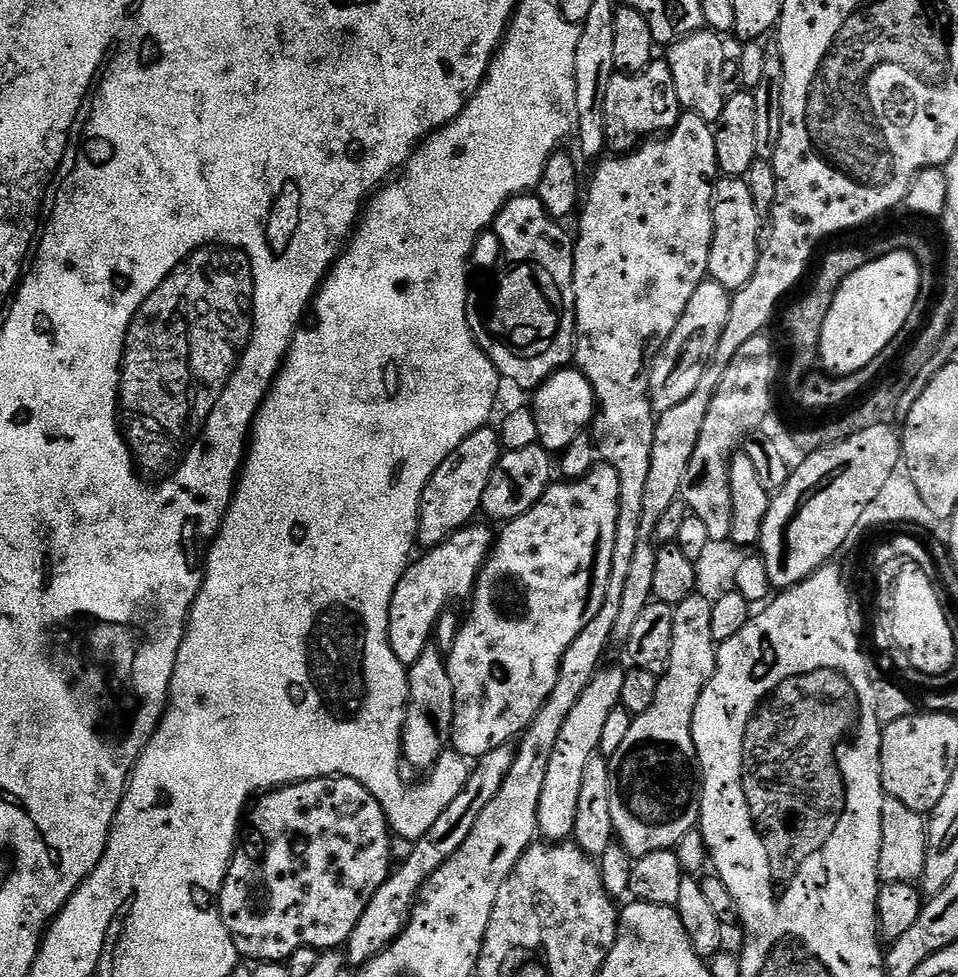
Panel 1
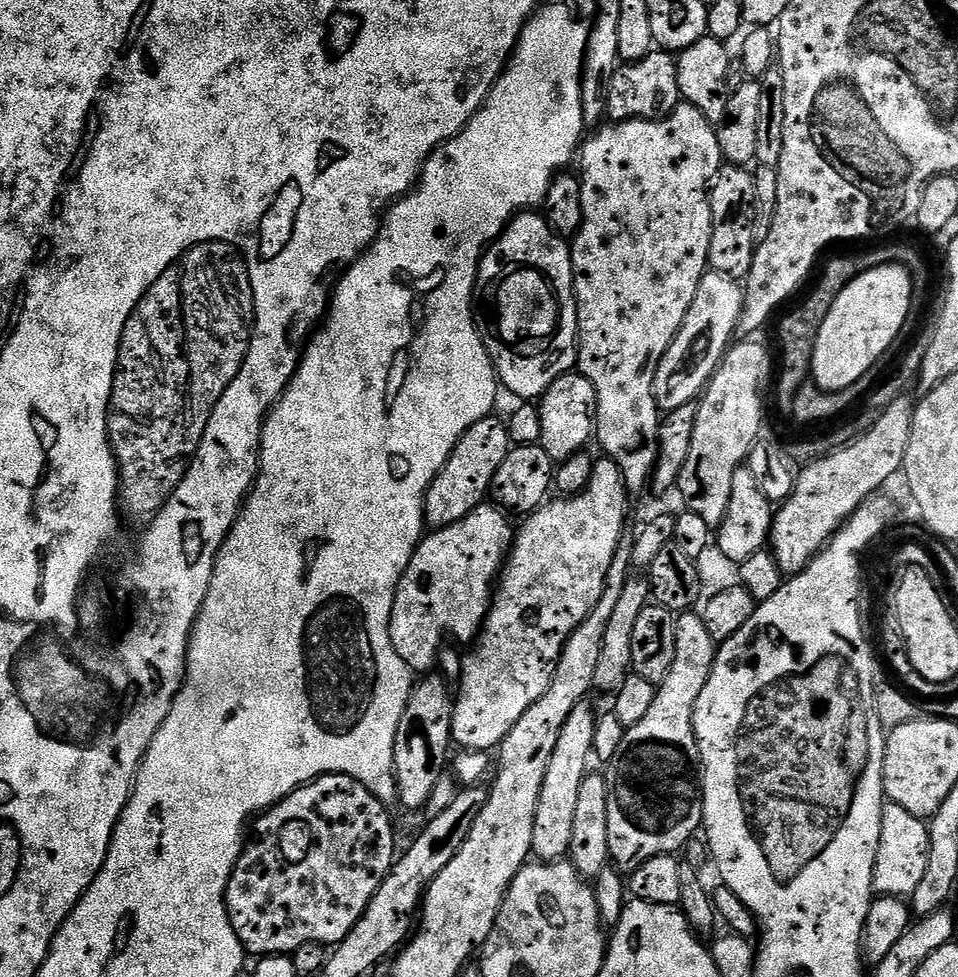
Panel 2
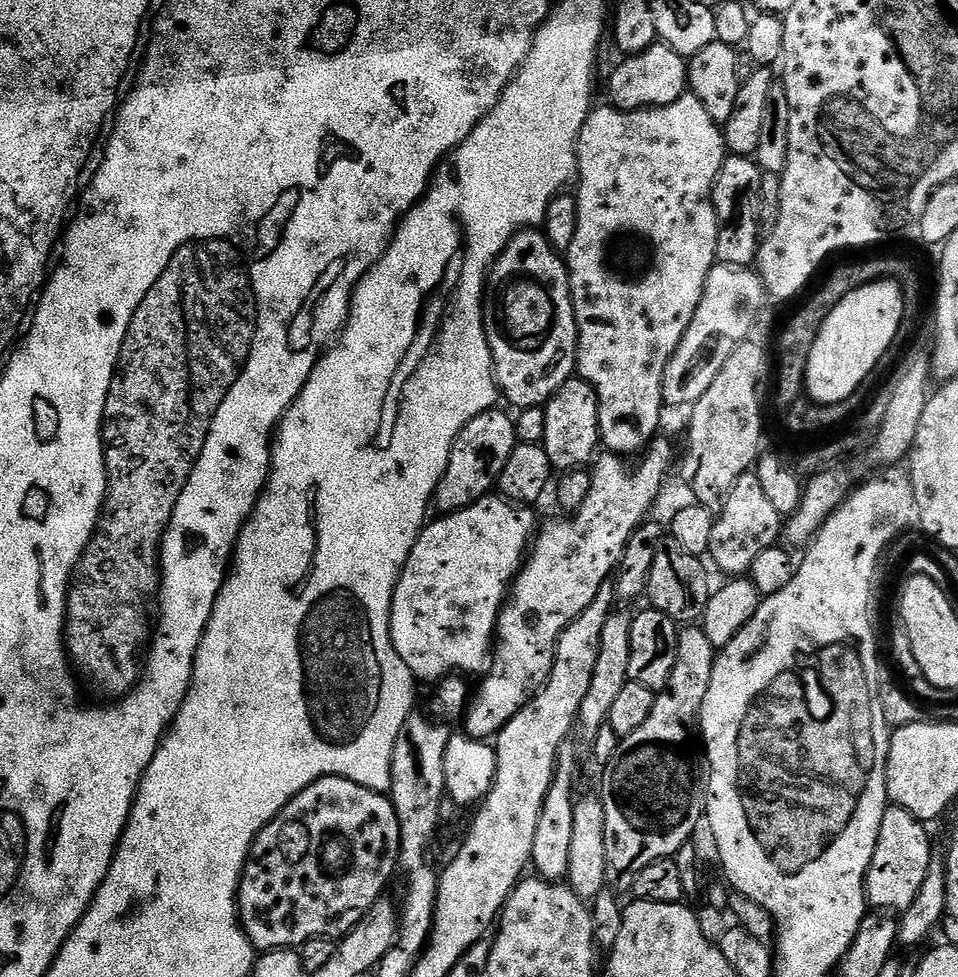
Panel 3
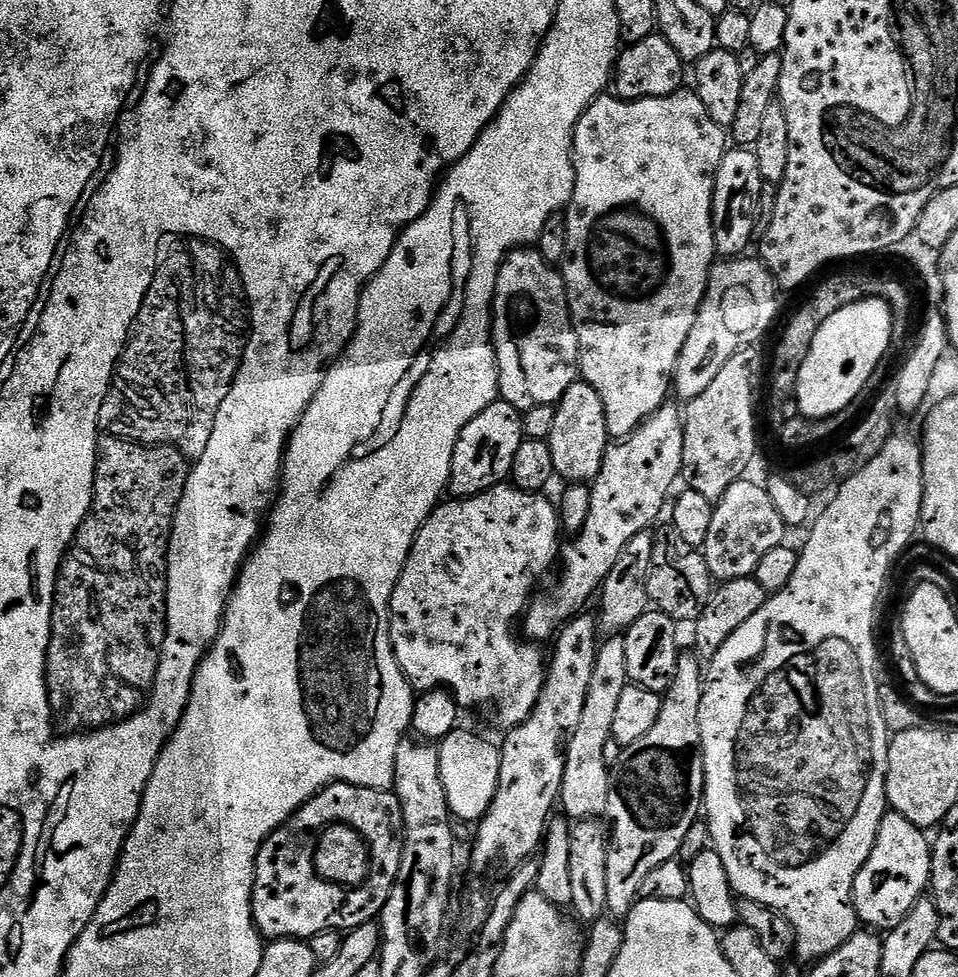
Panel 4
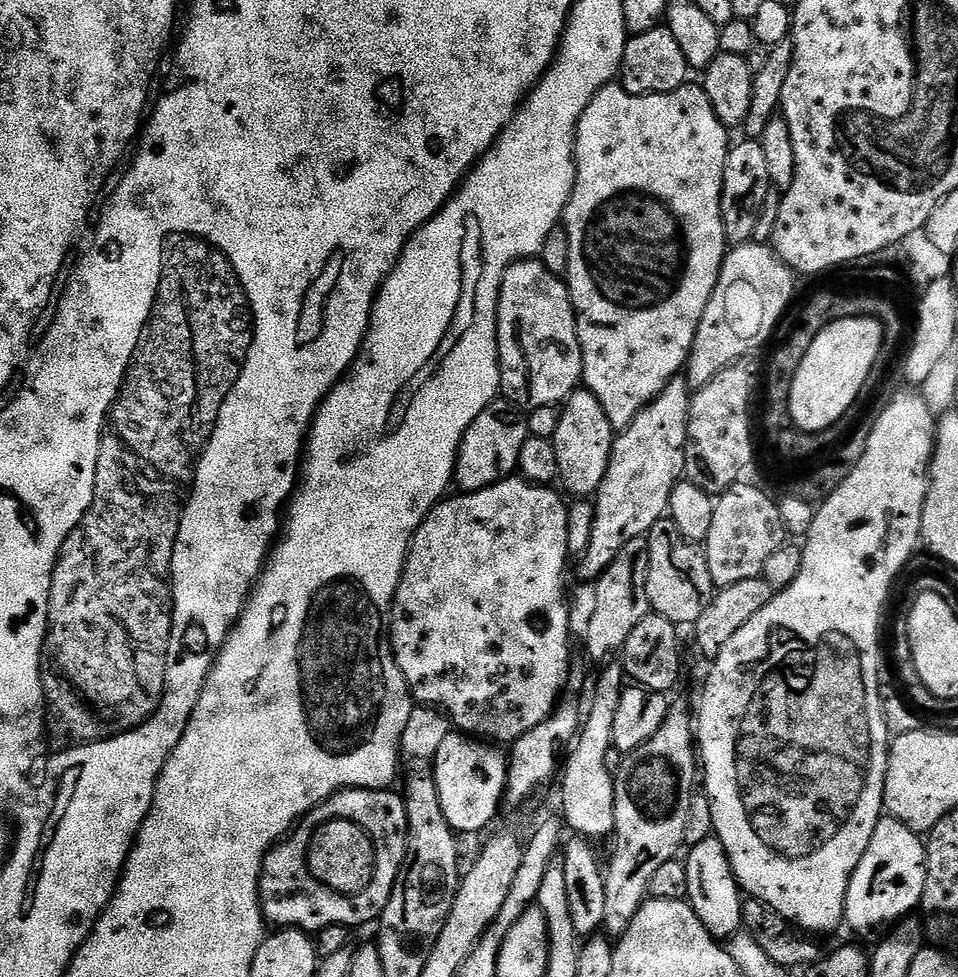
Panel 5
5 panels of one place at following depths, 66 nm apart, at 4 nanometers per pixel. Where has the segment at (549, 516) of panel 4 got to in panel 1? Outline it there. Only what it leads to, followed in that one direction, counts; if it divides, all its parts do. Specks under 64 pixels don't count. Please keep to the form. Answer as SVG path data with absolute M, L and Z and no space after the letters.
M469 526L461 528L453 536L448 537L444 543L439 544L437 548L427 549L424 556L417 555L409 563L408 569L402 574L398 586L394 590L394 598L390 602L390 618L388 619L388 637L390 638L390 650L405 666L418 662L418 654L433 639L433 632L436 623L444 608L449 607L454 601L467 601L476 590L476 581L480 579L480 571L484 568L484 562L492 551L494 543L494 532L488 528L476 528Z

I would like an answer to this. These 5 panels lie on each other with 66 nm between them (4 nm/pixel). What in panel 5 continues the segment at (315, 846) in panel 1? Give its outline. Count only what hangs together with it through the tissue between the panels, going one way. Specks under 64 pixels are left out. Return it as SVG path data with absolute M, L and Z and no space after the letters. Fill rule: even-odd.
M346 788L343 792L335 792L328 800L307 812L296 827L283 840L272 845L264 856L264 865L260 871L260 911L264 919L273 929L299 928L309 934L321 932L326 926L342 925L343 928L355 930L359 924L379 921L390 902L390 894L396 885L400 867L404 864L406 842L408 841L408 823L406 822L406 806L404 797L399 791L382 788ZM336 823L336 828L344 836L349 836L348 845L336 844L332 852L336 857L332 864L342 871L348 872L348 896L344 892L335 892L328 884L323 884L316 877L316 872L308 868L312 856L308 851L312 848L312 839L323 824Z

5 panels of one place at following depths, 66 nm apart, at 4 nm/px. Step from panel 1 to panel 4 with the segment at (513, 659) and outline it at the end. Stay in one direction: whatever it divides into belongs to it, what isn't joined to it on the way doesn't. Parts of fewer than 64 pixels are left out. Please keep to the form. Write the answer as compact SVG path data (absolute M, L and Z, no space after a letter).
M665 402L647 422L638 426L634 434L630 434L625 440L617 440L609 443L606 454L602 458L602 470L598 470L596 479L591 481L590 487L590 514L586 518L586 526L571 537L572 540L563 545L558 553L558 572L560 577L556 580L552 592L544 597L533 599L529 603L523 617L523 635L529 641L551 641L556 633L572 619L573 616L581 615L588 604L588 599L595 597L604 586L604 580L614 570L614 562L618 562L618 554L626 547L626 542L634 538L634 534L642 534L649 531L652 523L660 516L660 511L665 511L670 497L673 495L672 487L676 480L681 479L684 467L682 466L682 450L684 449L684 421L681 409L675 408L672 402Z

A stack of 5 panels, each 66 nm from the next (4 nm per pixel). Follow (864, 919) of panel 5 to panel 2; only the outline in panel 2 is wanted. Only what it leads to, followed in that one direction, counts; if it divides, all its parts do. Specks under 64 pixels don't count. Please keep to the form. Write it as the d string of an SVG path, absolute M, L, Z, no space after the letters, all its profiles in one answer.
M891 802L882 810L882 834L878 842L878 854L874 862L872 887L879 895L911 898L918 890L918 882L926 875L926 862L930 854L929 825L910 810Z

